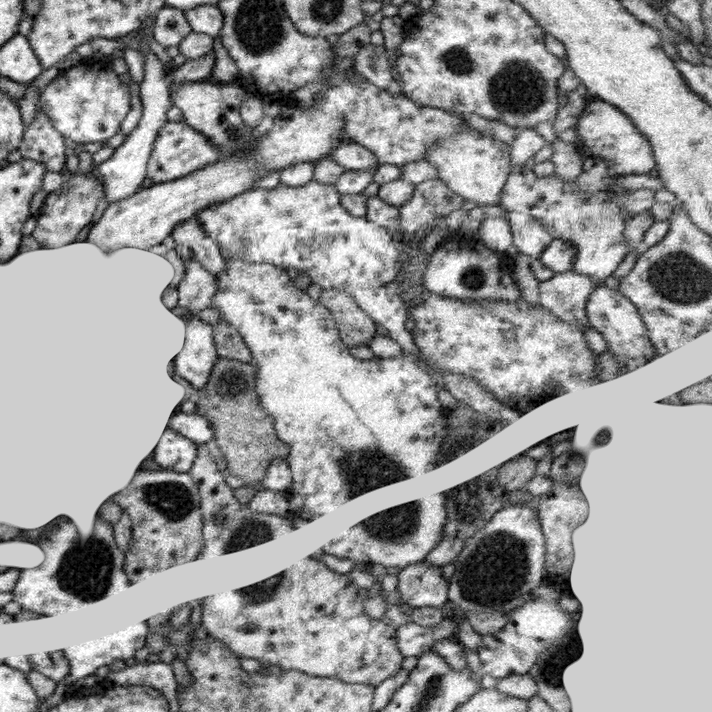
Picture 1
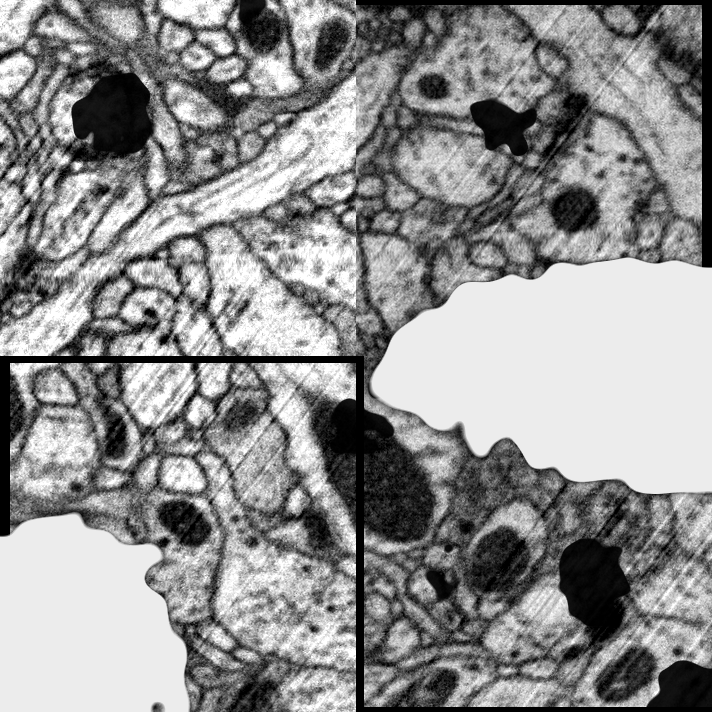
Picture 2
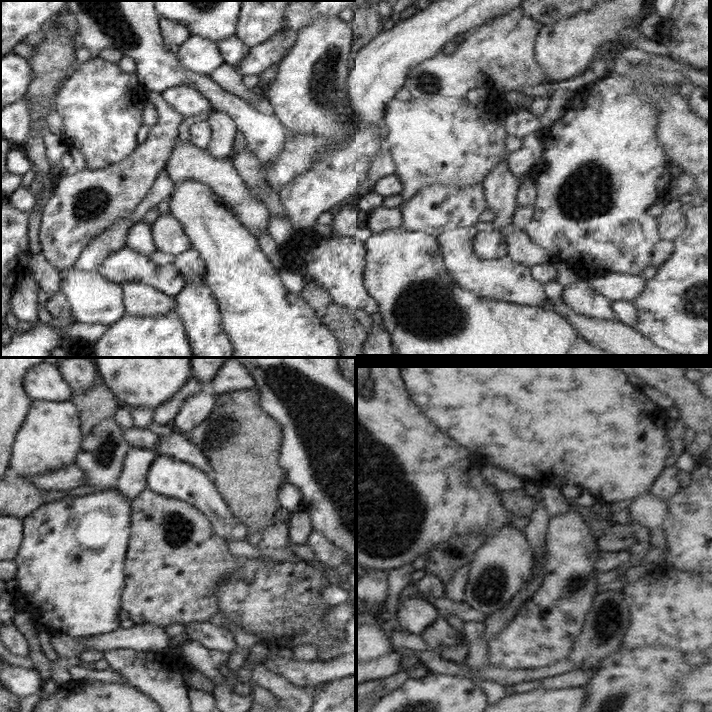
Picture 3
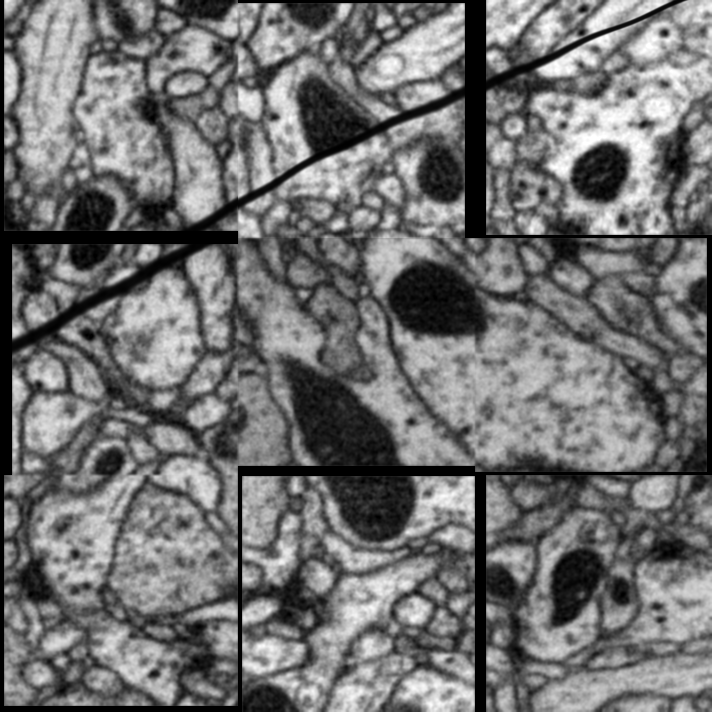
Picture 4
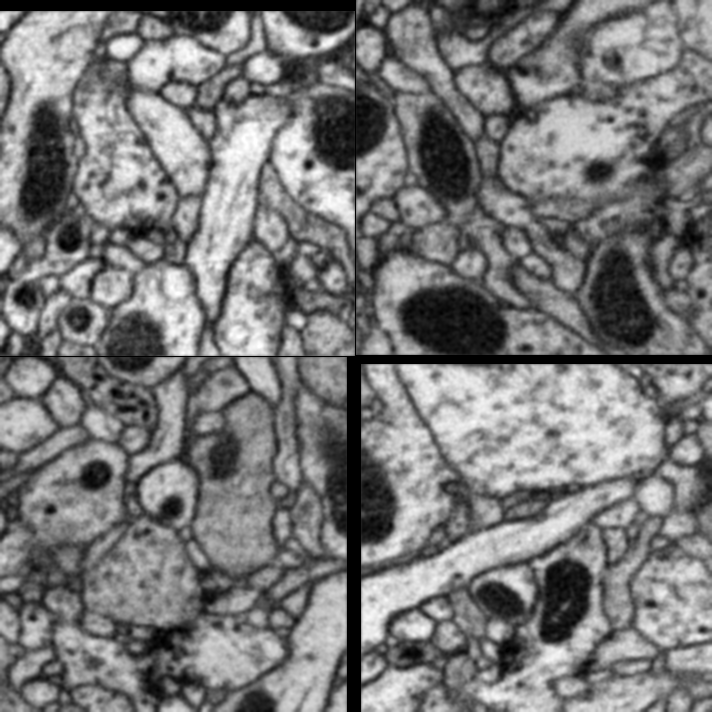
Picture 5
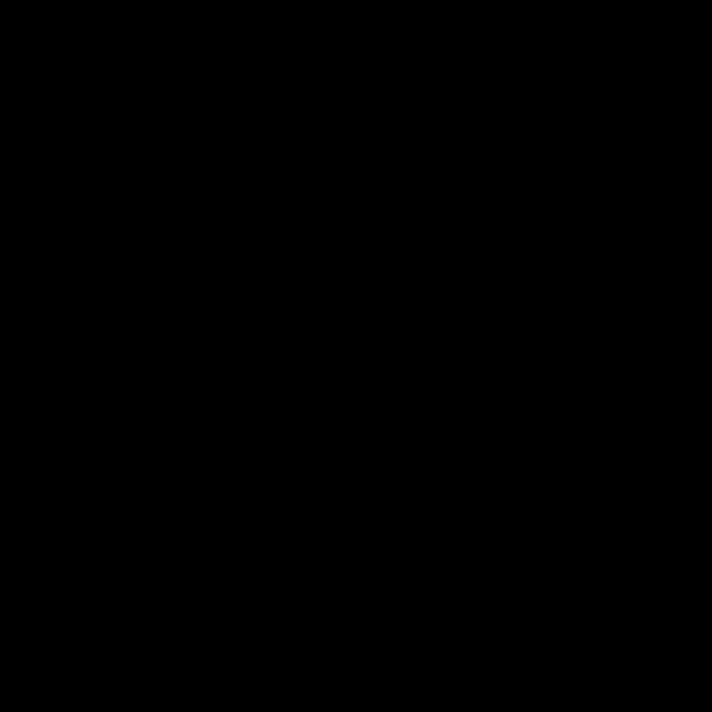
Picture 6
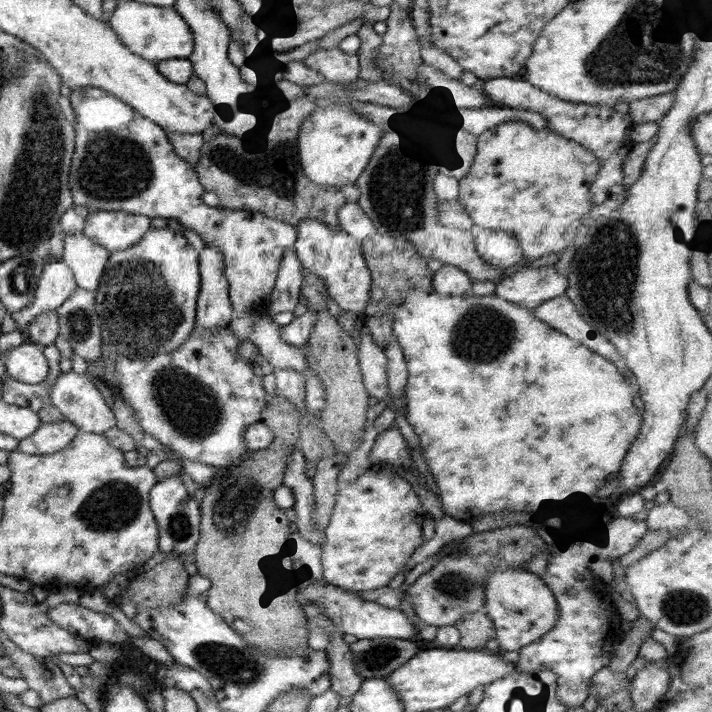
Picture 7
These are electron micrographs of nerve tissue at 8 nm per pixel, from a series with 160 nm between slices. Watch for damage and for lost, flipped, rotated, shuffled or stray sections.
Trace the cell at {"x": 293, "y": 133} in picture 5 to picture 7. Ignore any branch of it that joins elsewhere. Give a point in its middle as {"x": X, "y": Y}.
{"x": 334, "y": 144}

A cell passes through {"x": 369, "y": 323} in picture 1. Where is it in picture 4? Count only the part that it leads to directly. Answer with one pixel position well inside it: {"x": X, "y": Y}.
{"x": 337, "y": 316}

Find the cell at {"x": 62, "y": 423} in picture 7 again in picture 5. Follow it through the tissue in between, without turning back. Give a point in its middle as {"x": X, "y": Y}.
{"x": 63, "y": 402}

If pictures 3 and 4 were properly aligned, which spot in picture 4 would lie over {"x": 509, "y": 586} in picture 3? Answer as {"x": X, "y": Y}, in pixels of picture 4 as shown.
{"x": 517, "y": 572}

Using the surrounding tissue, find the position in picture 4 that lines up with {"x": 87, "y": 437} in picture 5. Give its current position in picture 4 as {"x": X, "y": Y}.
{"x": 102, "y": 433}

